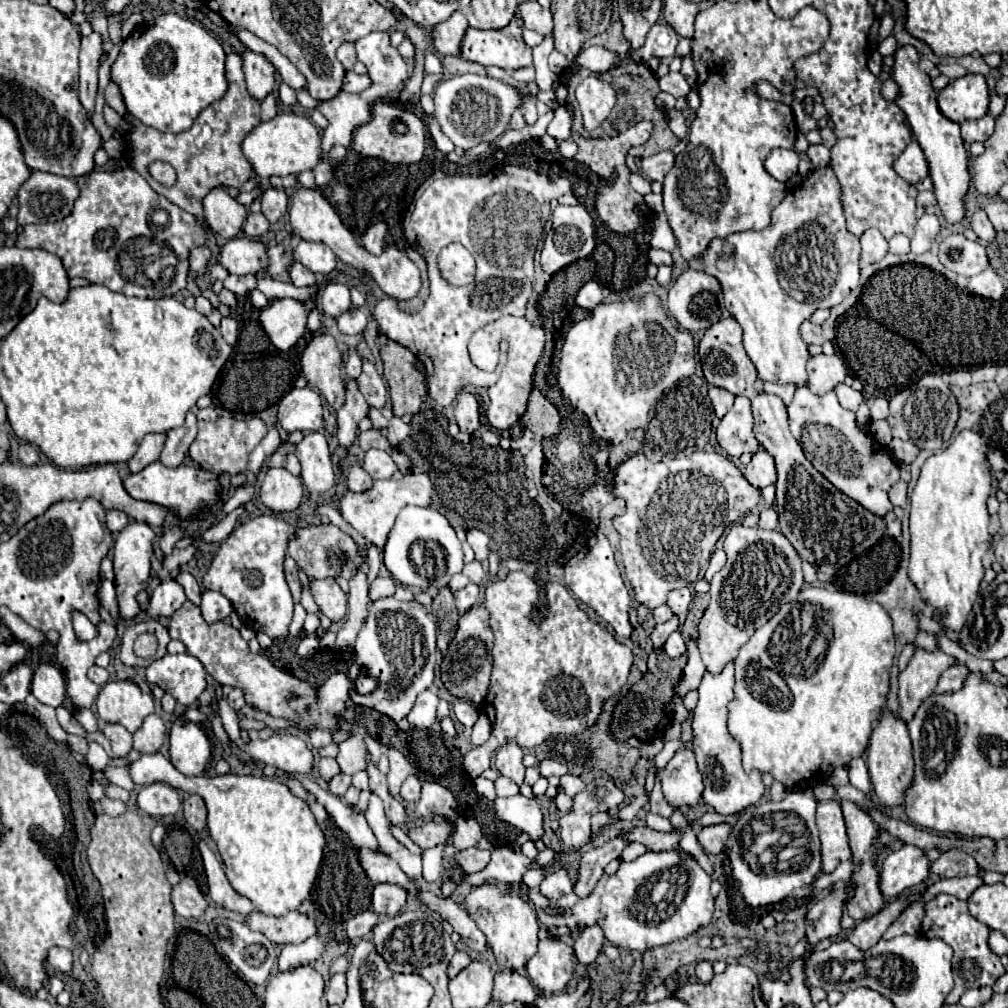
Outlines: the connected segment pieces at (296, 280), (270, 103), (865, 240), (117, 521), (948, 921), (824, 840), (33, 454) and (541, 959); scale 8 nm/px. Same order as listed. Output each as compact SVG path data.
M294 263L288 271L288 277L296 287L310 287L316 283L314 273L310 269L306 269L302 263Z
M270 93L266 99L264 99L264 103L262 103L262 111L260 111L260 119L264 121L264 119L274 119L276 117L276 97Z
M876 229L864 231L864 235L860 237L860 245L862 245L864 263L876 263L888 253L888 241Z
M106 511L106 527L112 535L118 535L120 529L128 523L128 515L124 511Z
M936 895L936 899L928 901L924 905L924 919L922 919L922 927L920 927L920 935L928 937L928 939L944 939L944 943L948 943L954 949L954 957L952 957L952 973L954 973L954 989L948 993L946 1003L958 1003L960 995L966 989L978 989L978 987L986 987L986 985L994 985L996 979L1000 975L1004 975L1004 967L1000 963L1000 957L996 953L992 953L992 949L988 947L988 935L990 935L990 927L976 921L966 907L966 901L956 899L954 895Z
M834 799L818 803L816 825L820 831L820 843L822 843L822 871L832 873L840 861L852 859L840 803Z
M20 443L18 459L20 459L24 465L36 465L40 457L38 457L38 451L36 451L34 445L30 445L30 443Z
M546 937L538 943L538 953L528 959L530 981L544 993L560 993L574 973L574 951L562 939Z

